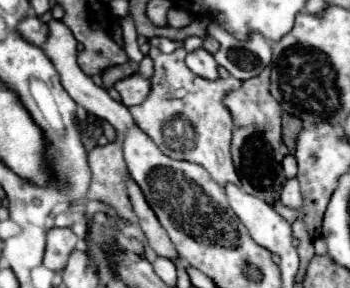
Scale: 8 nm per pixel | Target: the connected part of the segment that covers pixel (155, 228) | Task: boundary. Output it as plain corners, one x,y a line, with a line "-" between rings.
127,177
127,193
129,193
133,211
135,211
135,215
139,217
139,225
141,225
141,229
143,229
143,233
145,233
151,249
153,249
157,255
163,255
163,257
167,257
167,259
175,259
175,257
177,257
175,245
171,243
171,239
167,237
167,231
165,231
165,229
161,227
161,223
157,221
153,209
147,205
141,187
139,187
131,177

